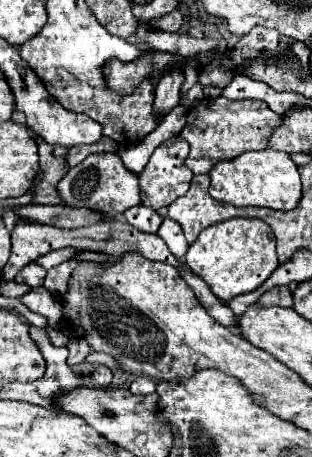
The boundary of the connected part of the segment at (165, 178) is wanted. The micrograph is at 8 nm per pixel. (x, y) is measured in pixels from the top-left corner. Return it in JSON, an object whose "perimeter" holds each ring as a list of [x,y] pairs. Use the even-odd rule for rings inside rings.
{"perimeter":[[[172,137],[170,141],[164,141],[150,157],[148,165],[142,169],[140,177],[140,193],[142,193],[142,205],[152,207],[152,209],[162,209],[168,207],[174,199],[184,195],[188,191],[188,185],[192,181],[192,171],[184,167],[184,159],[188,155],[188,143],[180,137]]]}

